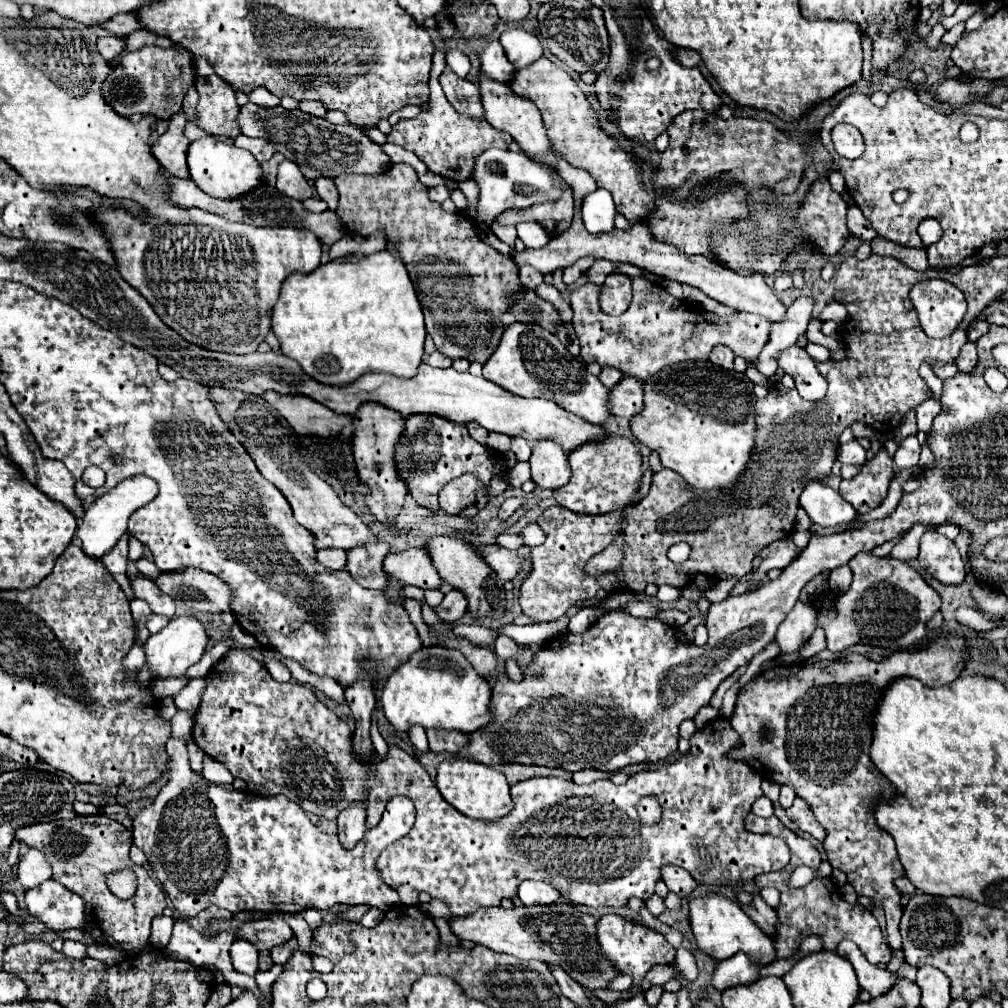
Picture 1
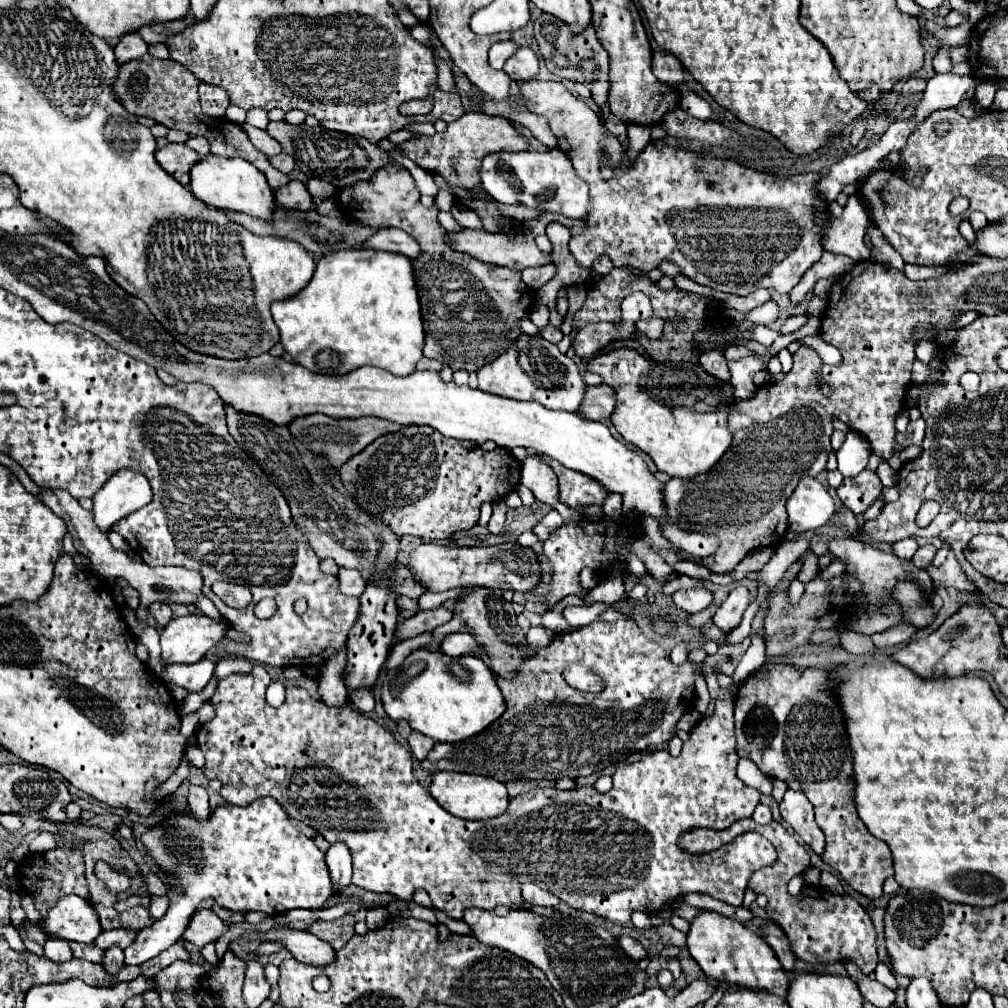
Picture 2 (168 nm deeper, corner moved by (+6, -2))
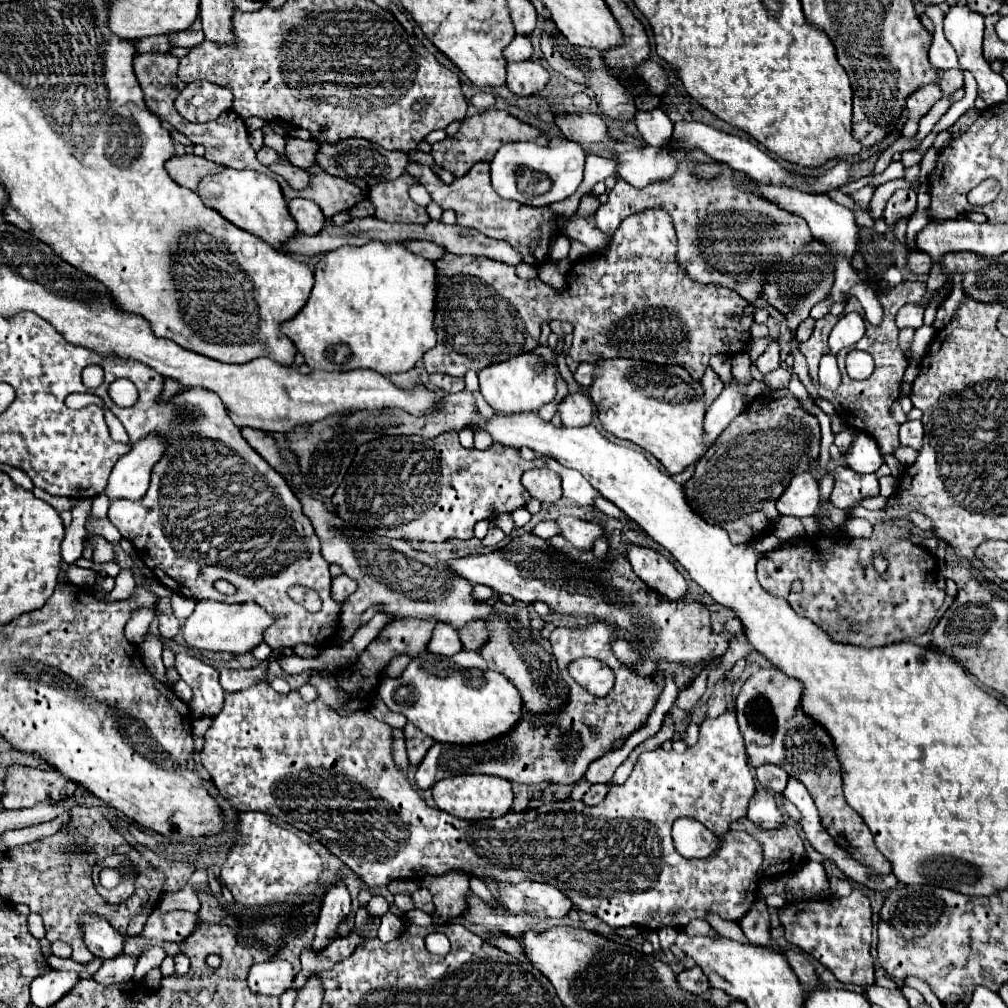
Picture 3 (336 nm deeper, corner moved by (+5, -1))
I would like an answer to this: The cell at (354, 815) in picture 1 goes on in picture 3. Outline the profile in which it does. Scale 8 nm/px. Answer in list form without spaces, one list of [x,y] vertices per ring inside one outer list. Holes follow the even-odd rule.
[[[336,877],[336,881],[328,887],[326,897],[322,901],[322,909],[316,921],[316,939],[312,943],[314,951],[324,949],[330,943],[330,937],[336,933],[336,927],[350,913],[350,895],[346,883]]]

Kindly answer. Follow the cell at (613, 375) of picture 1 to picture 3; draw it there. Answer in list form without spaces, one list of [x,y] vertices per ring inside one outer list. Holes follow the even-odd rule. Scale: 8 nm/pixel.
[[[580,363],[580,367],[574,371],[574,379],[582,385],[582,387],[590,387],[592,385],[592,371],[594,371],[594,365],[592,363]]]

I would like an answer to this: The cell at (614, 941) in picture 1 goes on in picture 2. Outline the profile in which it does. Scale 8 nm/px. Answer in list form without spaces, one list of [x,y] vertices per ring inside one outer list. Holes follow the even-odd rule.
[[[621,936],[621,938],[617,938],[617,940],[619,940],[619,946],[623,946],[623,950],[625,950],[631,958],[643,960],[643,958],[647,956],[647,950],[645,950],[637,940],[633,940],[633,938],[629,938],[629,936]]]

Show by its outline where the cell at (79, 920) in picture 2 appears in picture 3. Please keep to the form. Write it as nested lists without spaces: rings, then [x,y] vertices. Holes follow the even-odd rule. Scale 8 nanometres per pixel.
[[[82,913],[82,939],[86,947],[92,951],[92,955],[100,959],[112,959],[122,953],[124,937],[102,917],[96,917],[94,913]]]

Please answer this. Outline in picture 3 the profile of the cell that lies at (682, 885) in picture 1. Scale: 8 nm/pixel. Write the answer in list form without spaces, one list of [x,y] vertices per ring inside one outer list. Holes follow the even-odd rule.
[[[764,899],[756,901],[752,909],[748,909],[748,913],[738,923],[750,943],[760,947],[770,947],[770,919]]]

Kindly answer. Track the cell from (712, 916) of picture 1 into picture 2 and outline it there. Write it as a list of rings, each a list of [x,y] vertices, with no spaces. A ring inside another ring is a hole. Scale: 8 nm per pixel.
[[[701,912],[693,922],[687,934],[687,950],[691,952],[693,960],[701,966],[707,978],[717,982],[729,982],[737,986],[745,986],[749,990],[769,990],[769,994],[777,994],[781,998],[787,996],[789,990],[789,976],[779,966],[775,952],[771,946],[757,936],[753,930],[745,928],[743,924],[725,918],[715,912]]]

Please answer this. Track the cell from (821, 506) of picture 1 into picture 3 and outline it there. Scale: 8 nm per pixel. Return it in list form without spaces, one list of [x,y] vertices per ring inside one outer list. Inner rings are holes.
[[[800,473],[794,477],[780,497],[776,501],[776,509],[780,515],[792,515],[792,517],[814,517],[820,507],[820,489],[818,481],[810,473]]]

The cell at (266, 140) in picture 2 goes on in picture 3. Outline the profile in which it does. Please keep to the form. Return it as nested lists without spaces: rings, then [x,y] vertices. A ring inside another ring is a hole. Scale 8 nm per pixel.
[[[288,139],[284,155],[286,155],[286,159],[290,159],[292,165],[296,165],[300,169],[306,169],[306,167],[314,165],[314,153],[316,153],[316,149],[318,149],[318,143],[314,139],[310,139],[310,141]]]

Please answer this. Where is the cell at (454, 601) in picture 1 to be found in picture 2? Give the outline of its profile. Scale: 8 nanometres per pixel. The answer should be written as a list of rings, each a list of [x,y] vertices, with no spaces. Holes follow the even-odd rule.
[[[439,606],[435,610],[425,610],[425,612],[417,612],[413,618],[397,624],[395,628],[395,638],[393,638],[393,644],[397,642],[403,642],[403,640],[409,640],[409,638],[415,638],[423,632],[433,632],[437,626],[449,622],[453,618],[451,610],[447,610],[445,606]]]

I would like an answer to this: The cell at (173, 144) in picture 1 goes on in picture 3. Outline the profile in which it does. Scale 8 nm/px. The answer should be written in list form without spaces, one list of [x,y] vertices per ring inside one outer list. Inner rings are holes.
[[[174,155],[166,161],[166,171],[168,175],[182,187],[186,189],[192,189],[196,191],[198,187],[198,181],[204,177],[204,175],[210,175],[210,173],[218,173],[222,171],[224,167],[204,159],[204,157],[198,157],[198,155]]]

